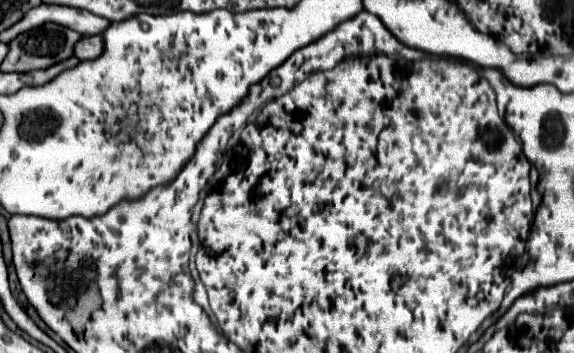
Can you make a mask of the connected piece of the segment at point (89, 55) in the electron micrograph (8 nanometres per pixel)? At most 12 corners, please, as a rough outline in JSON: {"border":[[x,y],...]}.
{"border":[[84,36],[74,46],[78,60],[102,54],[102,36]]}

